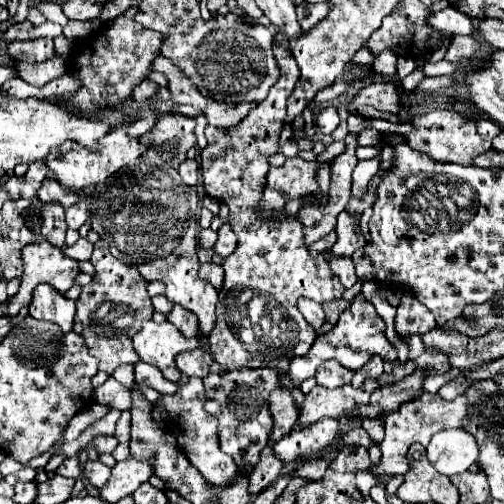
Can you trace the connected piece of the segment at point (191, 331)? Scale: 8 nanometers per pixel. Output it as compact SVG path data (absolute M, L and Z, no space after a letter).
M175 305L173 311L167 315L167 321L173 323L181 331L181 335L197 337L197 317L191 311Z

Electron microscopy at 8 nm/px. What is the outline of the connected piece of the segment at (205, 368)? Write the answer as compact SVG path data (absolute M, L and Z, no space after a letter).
M197 347L197 349L191 349L191 351L179 353L175 361L177 361L177 369L183 375L187 375L187 377L201 377L203 379L209 373L213 357L209 355L209 351Z

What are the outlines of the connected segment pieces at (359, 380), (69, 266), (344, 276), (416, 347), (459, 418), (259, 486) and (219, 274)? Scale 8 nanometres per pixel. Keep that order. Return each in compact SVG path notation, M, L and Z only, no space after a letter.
M375 355L373 359L369 359L369 363L367 363L363 369L359 369L359 371L355 373L351 385L353 385L353 387L361 387L365 379L369 379L369 377L379 377L381 373L383 373L383 359Z
M41 241L27 245L23 249L23 277L19 291L9 297L7 301L7 317L15 317L21 307L29 305L33 289L39 283L51 285L55 291L65 293L71 285L75 275L79 273L79 263L63 255L61 249Z
M327 251L325 255L327 255L327 259L329 259L329 265L331 265L333 273L341 279L343 287L349 289L349 285L355 285L357 275L355 275L353 261L351 261L351 259L341 259L341 255L333 255L331 251Z
M411 335L411 337L403 337L403 339L405 339L405 341L409 343L409 347L411 347L411 355L409 355L409 359L417 359L417 357L423 353L423 349L425 349L421 337L419 337L419 335Z
M423 393L421 397L413 399L413 403L403 403L397 411L391 411L385 417L385 439L381 441L381 457L377 465L371 465L367 471L375 475L397 475L405 473L409 469L407 461L407 451L413 443L427 445L433 433L451 429L451 427L461 427L463 419L467 417L467 401L465 397L457 397L453 401L445 401L439 395Z
M265 447L261 451L261 461L255 465L253 473L249 475L249 491L251 495L261 493L265 487L269 487L271 483L277 481L277 477L281 475L283 463L277 459L273 447Z
M205 263L199 269L199 279L211 283L217 291L221 291L223 289L223 267L215 263Z

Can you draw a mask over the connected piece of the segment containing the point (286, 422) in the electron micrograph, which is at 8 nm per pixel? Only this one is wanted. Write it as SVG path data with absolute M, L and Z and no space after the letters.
M277 387L277 391L271 391L269 409L271 409L273 421L275 421L271 441L281 441L283 435L287 435L289 429L293 427L293 423L297 421L297 407L295 407L289 391L283 387L281 389Z

